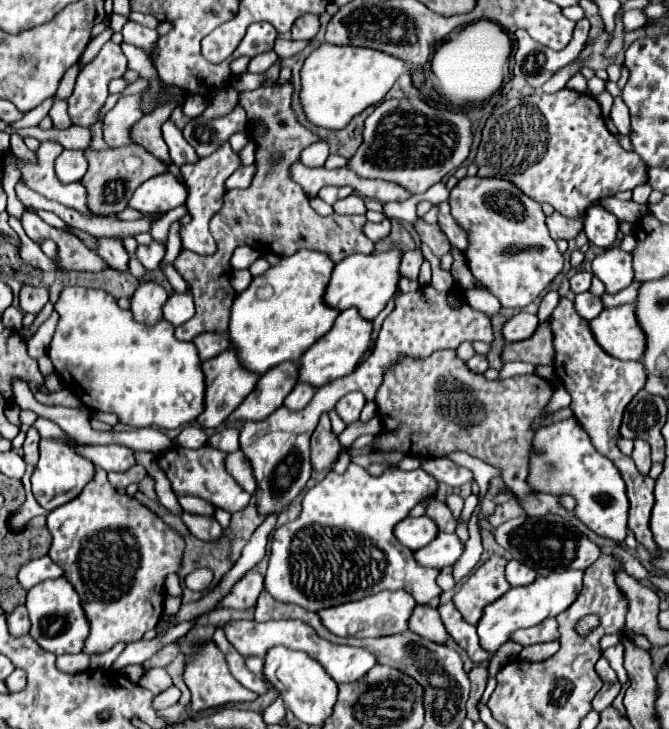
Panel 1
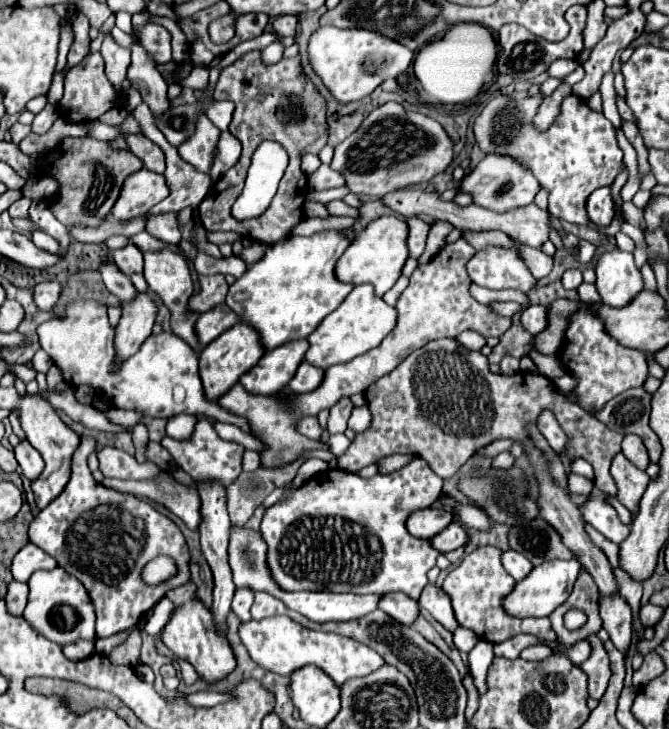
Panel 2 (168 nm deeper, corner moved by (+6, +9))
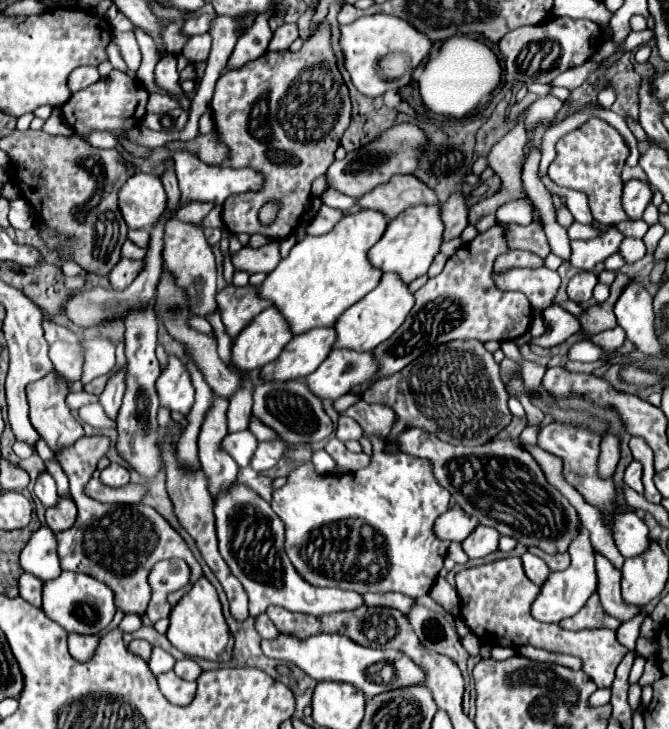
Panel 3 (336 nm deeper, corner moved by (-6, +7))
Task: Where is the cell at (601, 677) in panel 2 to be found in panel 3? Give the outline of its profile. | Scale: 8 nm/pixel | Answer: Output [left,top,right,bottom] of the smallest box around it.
[456,556,628,688]

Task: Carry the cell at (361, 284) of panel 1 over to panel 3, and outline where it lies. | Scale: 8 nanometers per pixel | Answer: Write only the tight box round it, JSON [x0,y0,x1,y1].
[368,206,440,284]

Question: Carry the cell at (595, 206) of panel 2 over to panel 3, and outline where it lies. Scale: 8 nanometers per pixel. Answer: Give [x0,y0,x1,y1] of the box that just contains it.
[622,180,652,218]

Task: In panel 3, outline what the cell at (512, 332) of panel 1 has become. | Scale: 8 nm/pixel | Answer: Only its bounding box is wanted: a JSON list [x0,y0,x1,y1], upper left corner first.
[538,304,580,348]

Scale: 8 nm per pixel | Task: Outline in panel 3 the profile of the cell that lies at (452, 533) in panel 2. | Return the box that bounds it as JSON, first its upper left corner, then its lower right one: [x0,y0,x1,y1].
[462,526,500,558]

